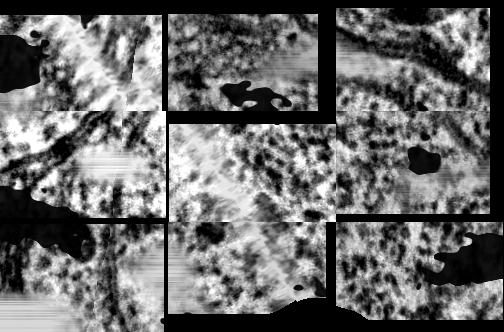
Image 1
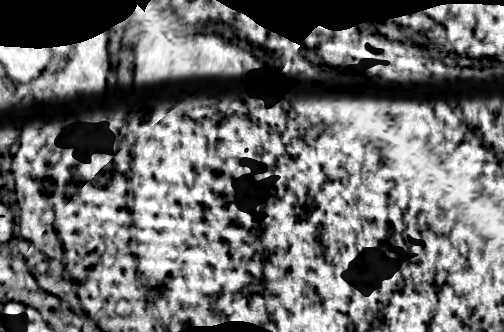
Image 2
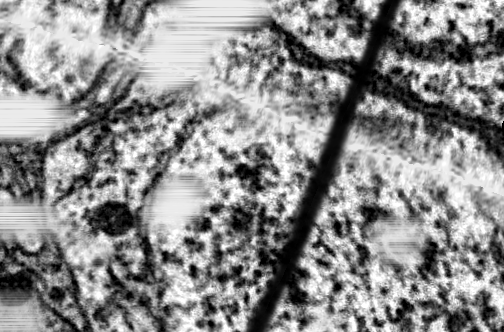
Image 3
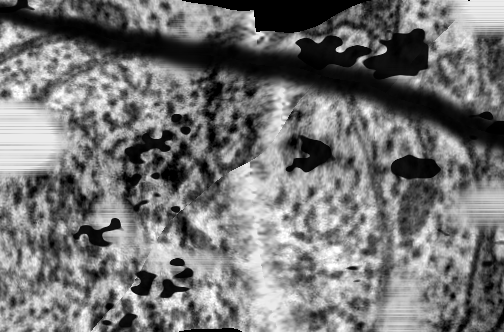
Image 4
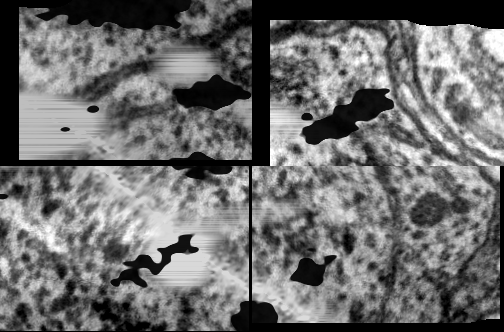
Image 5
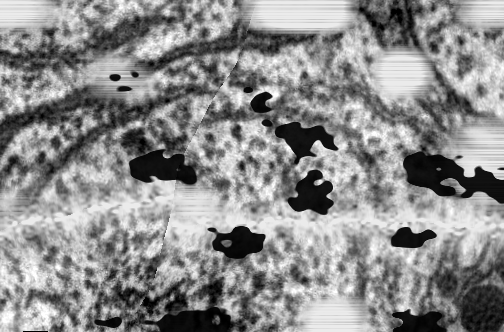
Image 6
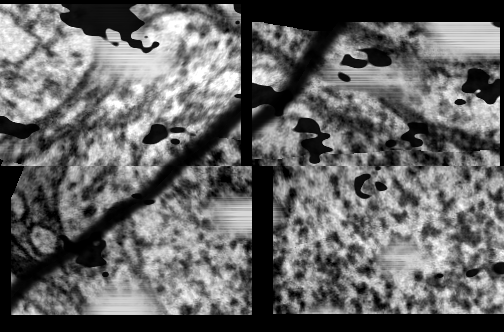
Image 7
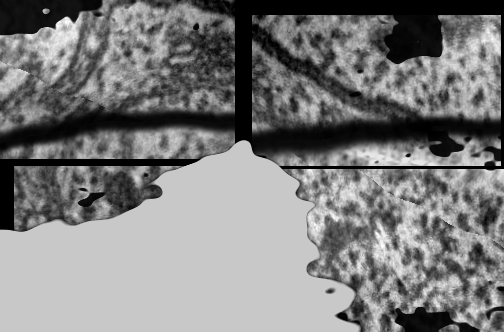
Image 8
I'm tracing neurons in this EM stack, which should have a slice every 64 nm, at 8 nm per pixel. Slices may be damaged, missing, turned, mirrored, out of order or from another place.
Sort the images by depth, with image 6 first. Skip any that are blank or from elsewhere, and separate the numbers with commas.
6, 3, 7, 2, 5, 8, 4, 1

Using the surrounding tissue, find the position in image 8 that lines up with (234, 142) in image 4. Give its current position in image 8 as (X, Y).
(332, 173)

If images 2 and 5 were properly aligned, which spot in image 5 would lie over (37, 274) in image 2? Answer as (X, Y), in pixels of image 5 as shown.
(480, 287)

